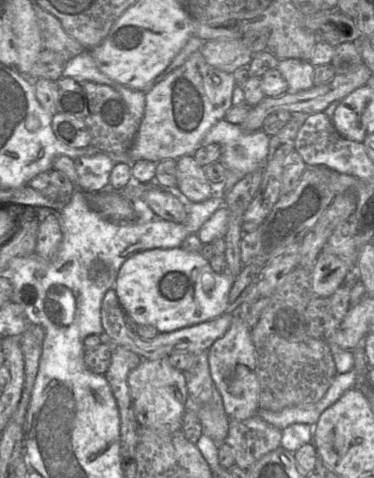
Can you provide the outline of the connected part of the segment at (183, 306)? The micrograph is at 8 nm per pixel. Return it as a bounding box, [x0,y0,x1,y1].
[114,247,234,332]

